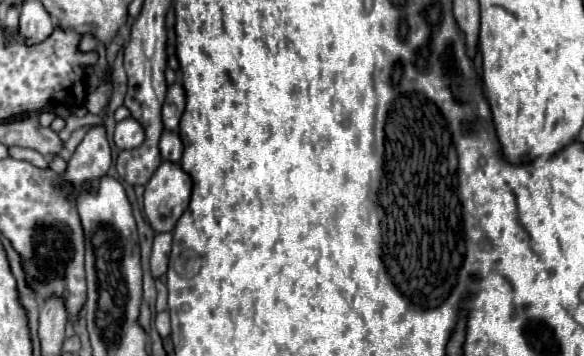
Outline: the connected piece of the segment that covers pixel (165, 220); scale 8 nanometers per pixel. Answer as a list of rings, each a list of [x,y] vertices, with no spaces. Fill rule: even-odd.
[[[161,162],[145,186],[145,214],[155,232],[171,232],[191,198],[191,176],[175,162]]]

